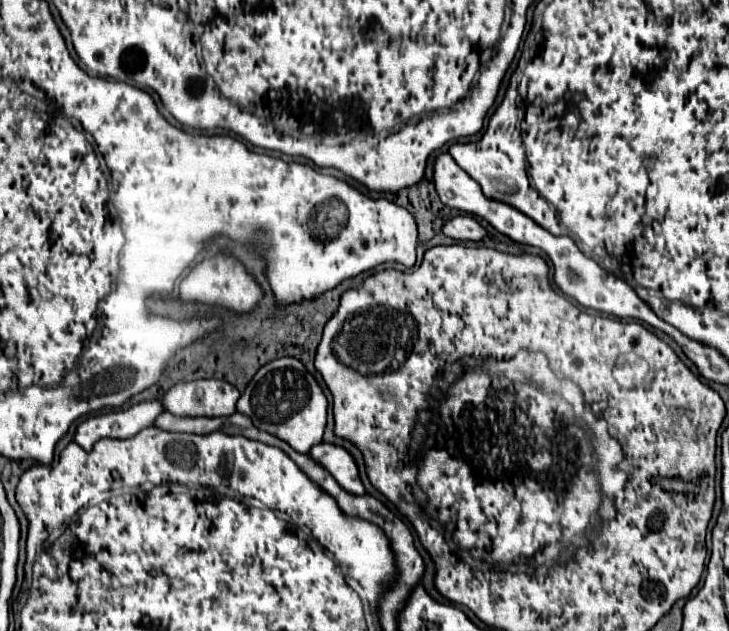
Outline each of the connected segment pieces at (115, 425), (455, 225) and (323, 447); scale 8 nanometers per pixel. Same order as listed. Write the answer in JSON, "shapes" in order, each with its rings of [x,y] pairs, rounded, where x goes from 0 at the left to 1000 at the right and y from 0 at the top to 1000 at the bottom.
{"shapes":[[[[214,632],[214,635],[187,639],[178,648],[123,661],[107,674],[102,699],[121,715],[134,696],[143,696],[143,693],[156,693],[156,696],[184,693],[195,680],[209,677],[214,661],[222,651],[225,651],[225,642],[222,635]]],[[[623,344],[609,357],[609,372],[620,376],[623,382],[658,382],[667,366],[650,344]]],[[[436,702],[425,712],[425,721],[442,740],[447,740],[475,778],[480,778],[486,784],[502,781],[497,759],[494,759],[494,750],[491,750],[491,737],[472,708],[455,705],[455,702]]]]}

